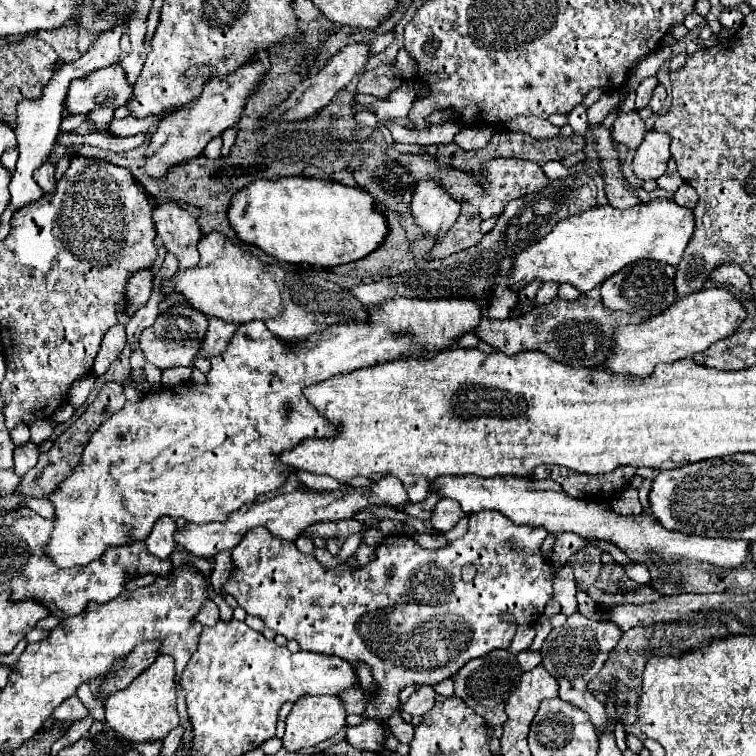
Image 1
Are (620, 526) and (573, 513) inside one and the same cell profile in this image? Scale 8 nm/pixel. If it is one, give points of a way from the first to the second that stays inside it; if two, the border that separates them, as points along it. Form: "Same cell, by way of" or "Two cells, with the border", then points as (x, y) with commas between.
Same cell, by way of (596, 519)

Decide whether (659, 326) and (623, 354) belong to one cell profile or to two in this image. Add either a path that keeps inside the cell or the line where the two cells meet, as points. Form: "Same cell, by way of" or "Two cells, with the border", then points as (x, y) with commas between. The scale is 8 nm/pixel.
Same cell, by way of (640, 339)

